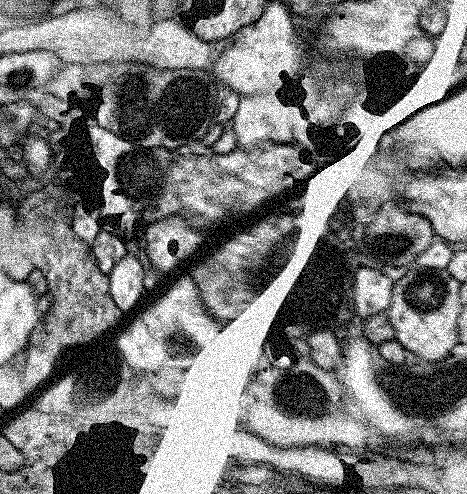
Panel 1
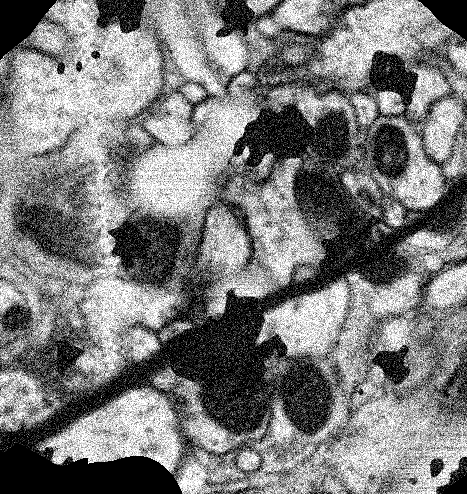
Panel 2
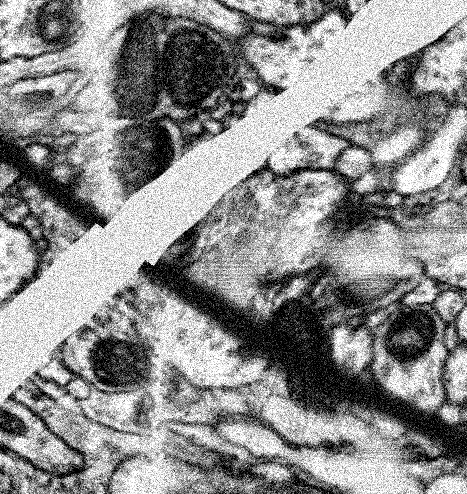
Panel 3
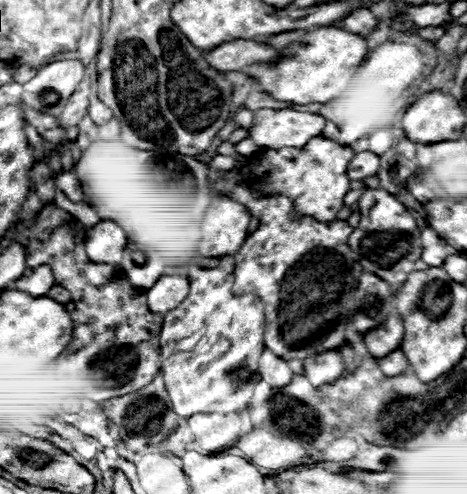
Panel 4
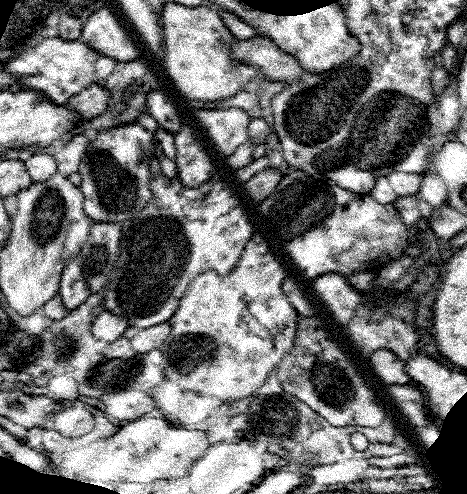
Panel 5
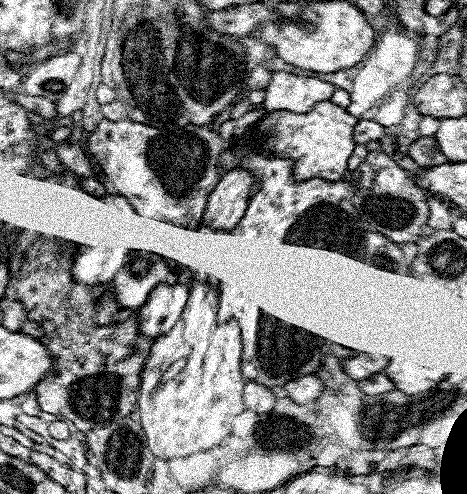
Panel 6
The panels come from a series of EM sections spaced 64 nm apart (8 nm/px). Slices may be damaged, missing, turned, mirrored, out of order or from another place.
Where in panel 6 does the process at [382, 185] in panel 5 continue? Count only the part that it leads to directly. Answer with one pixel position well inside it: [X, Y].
[112, 111]

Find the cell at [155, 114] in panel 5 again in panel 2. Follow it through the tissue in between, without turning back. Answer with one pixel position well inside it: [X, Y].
[241, 91]

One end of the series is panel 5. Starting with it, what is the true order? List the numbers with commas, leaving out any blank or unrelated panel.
5, 4, 6, 2, 3, 1

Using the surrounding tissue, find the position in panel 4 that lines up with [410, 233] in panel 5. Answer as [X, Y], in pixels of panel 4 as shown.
[79, 157]

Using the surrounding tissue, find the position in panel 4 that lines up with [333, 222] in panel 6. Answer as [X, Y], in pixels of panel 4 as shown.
[330, 265]

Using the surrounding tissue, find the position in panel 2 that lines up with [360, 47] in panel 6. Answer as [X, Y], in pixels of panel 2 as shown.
[152, 43]

